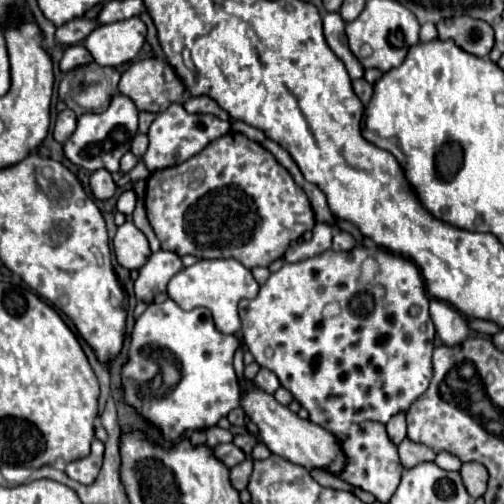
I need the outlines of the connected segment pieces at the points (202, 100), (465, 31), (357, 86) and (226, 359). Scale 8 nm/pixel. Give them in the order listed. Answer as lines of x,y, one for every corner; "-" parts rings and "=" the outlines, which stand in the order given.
191,96
189,100
183,102
183,108
193,114
215,114
221,120
229,120
229,114
225,110
221,110
219,104
215,100
211,100
209,96
=
455,16
451,20
439,20
437,24
439,40
453,40
459,48
475,56
489,56
493,48
493,28
471,16
=
365,78
355,80
355,82
353,82
353,90
355,90
355,94
359,96
359,100
361,100
363,104
367,104
367,102
371,100
371,96
373,96
373,84
369,84
=
173,300
151,304
135,322
133,340
129,346
129,362
123,366
123,390
125,400
135,406
141,416
153,422
161,434
175,442
191,430
207,430
239,406
239,382
233,370
233,354
241,346
239,336
221,334
211,318
211,312
203,306
189,312
181,310

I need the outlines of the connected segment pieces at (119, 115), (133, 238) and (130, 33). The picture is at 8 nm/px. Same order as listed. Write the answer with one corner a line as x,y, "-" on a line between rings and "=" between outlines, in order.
115,94
105,112
99,112
99,114
87,112
87,114
79,116
75,132
63,144
65,156
73,164
77,164
81,168
87,168
91,172
95,172
99,168
105,168
109,172
117,172
121,156
131,148
131,140
137,134
137,114
139,114
139,110
135,108
135,104
129,96
=
131,220
117,228
113,238
113,252
117,262
127,270
139,270
151,256
145,234
=
139,16
101,24
87,38
85,48
99,66
121,66
131,62
145,44
147,26

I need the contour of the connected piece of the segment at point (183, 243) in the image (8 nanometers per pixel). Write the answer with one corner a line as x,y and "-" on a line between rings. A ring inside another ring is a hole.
229,132
213,140
203,152
183,164
153,172
145,182
145,210
163,250
179,256
191,254
195,258
235,258
249,270
255,266
267,268
273,260
283,256
291,242
315,226
311,204
291,174
269,150
239,132

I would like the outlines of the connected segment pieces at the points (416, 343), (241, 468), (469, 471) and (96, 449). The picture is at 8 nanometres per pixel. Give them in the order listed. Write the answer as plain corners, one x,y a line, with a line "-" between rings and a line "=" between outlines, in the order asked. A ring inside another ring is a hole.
355,246
349,252
327,250
303,262
285,262
279,272
269,276
253,300
239,302
239,316
243,324
243,340
255,362
275,372
281,386
285,386
303,408
307,408
309,420
335,436
349,434
349,426
353,422
377,420
387,424
391,416
405,412
429,386
435,340
435,326
429,318
429,298
417,266
411,260
395,256
387,250
-
367,256
375,256
381,270
373,284
361,286
357,284
359,266
-
385,264
389,264
389,272
383,268
-
377,284
385,288
381,298
371,294
371,288
-
333,302
339,304
339,314
325,320
323,308
=
247,458
247,460
243,460
241,464
237,464
235,468
231,468
231,484
233,484
235,490
247,488
251,470
253,470
253,460
251,460
251,458
=
465,462
461,466
461,476
463,476
463,484
467,488
467,492
473,496
473,498
479,498
483,496
483,492
487,490
487,468
479,462
=
93,440
91,444
91,454
81,458
81,460
75,460
75,462
69,462
65,466
65,474
79,482
79,484
91,484
95,480
95,476
99,474
99,468
103,464
103,442
101,440

